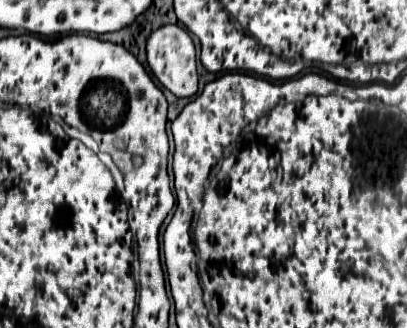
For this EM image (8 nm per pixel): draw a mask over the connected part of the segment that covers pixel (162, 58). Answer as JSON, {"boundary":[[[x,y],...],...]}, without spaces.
{"boundary":[[[164,25],[164,27],[156,29],[148,37],[146,53],[148,53],[148,65],[150,65],[152,73],[176,97],[192,97],[198,91],[196,49],[194,49],[194,43],[192,43],[190,35],[182,27],[178,27],[178,25]]]}

